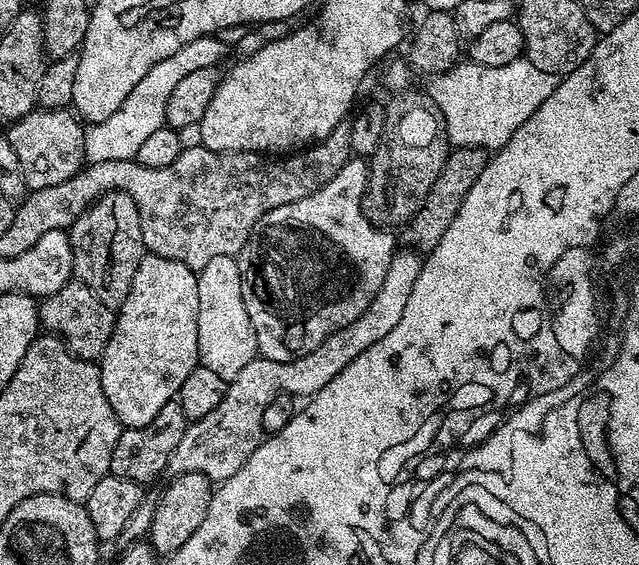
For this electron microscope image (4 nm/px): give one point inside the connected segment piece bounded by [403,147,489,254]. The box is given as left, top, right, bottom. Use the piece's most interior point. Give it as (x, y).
(463, 165)

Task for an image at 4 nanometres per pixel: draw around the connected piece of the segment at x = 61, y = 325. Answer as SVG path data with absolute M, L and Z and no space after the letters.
M70 282L62 286L54 294L43 297L39 301L40 328L45 333L54 335L63 342L70 351L84 360L99 361L106 350L106 342L110 342L110 334L116 325L116 312L98 302L96 295L82 283Z

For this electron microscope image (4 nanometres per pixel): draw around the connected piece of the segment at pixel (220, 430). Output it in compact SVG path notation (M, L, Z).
M397 250L392 256L390 270L386 270L386 278L382 281L382 290L374 294L374 302L350 326L342 326L318 350L306 354L302 358L294 358L294 362L274 362L257 358L242 366L236 377L228 381L228 389L210 414L206 418L198 418L189 423L186 434L182 434L182 442L170 454L166 472L169 477L181 476L187 472L206 474L208 479L219 482L230 478L230 474L238 474L242 470L246 458L254 454L254 450L265 439L262 430L262 413L275 396L291 396L293 398L307 398L322 390L334 374L341 372L362 350L374 346L378 338L386 338L390 330L402 319L402 310L406 310L406 302L410 302L410 290L414 290L414 282L418 282L418 274L424 265L421 253L416 250L404 252Z

